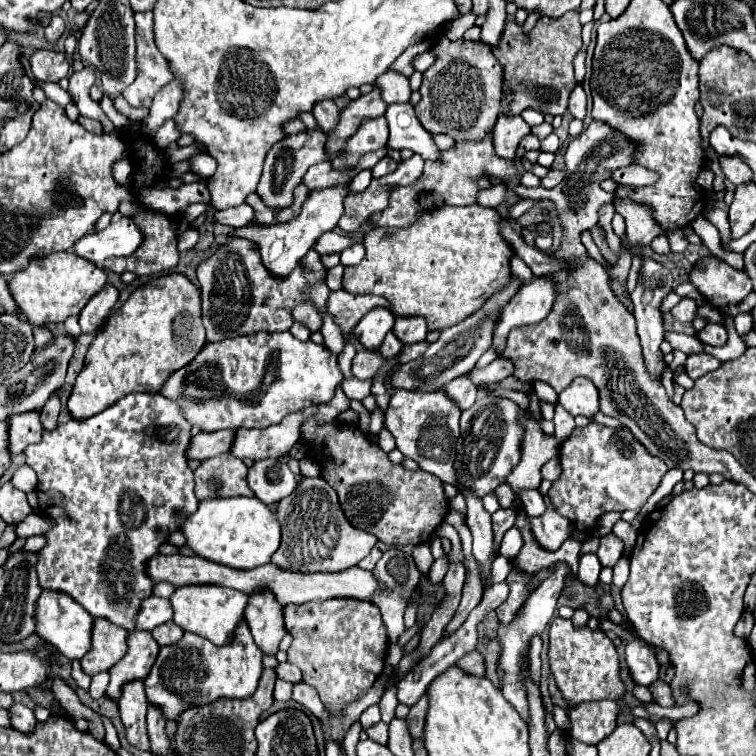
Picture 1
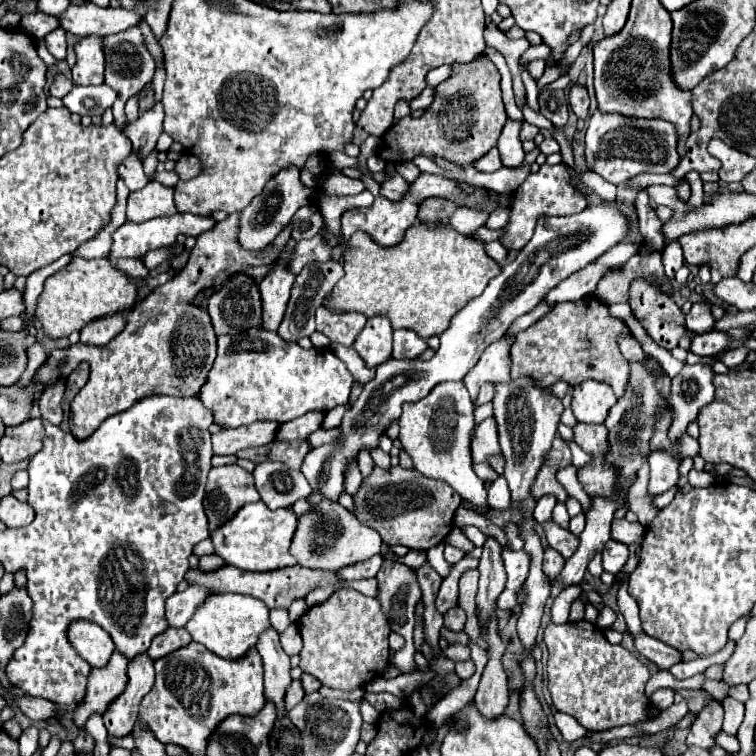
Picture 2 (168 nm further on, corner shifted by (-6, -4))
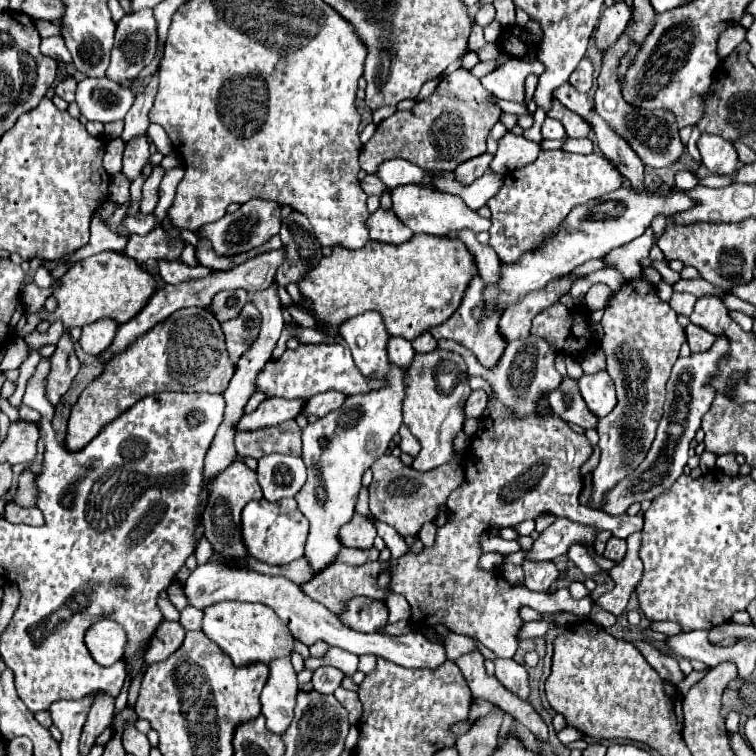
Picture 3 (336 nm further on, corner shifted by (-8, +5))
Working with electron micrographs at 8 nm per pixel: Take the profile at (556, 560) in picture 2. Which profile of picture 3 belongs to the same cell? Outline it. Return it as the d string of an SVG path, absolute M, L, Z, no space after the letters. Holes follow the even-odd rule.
M525 561L523 571L525 587L531 591L547 591L559 575L553 561Z

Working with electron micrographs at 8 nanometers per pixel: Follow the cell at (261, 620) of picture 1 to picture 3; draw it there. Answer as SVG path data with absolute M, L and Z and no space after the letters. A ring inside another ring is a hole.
M283 657L269 663L271 677L261 693L263 715L267 719L267 729L275 735L283 735L293 721L295 697L297 697L297 675L293 671L291 659Z

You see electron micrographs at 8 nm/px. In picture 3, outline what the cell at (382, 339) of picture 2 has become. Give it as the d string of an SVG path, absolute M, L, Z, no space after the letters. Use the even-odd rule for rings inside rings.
M369 311L357 315L341 325L341 337L345 339L347 347L353 353L353 361L357 369L365 377L385 379L389 373L389 359L387 359L387 331L379 313Z

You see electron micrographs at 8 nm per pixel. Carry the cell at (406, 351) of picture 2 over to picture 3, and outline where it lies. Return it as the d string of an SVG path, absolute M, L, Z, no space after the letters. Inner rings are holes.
M391 337L389 339L389 345L387 345L387 355L389 355L389 361L397 367L407 367L411 365L413 361L413 355L415 355L415 349L411 347L411 341L407 339L401 339L401 337Z

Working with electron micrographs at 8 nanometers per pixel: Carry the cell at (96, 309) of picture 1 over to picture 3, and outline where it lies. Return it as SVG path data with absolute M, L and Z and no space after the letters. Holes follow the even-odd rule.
M103 319L103 321L97 321L97 323L91 323L87 327L83 327L83 335L79 339L79 345L85 353L89 355L99 355L101 351L105 351L113 337L115 337L115 331L117 331L117 323L115 321L109 321L109 319Z

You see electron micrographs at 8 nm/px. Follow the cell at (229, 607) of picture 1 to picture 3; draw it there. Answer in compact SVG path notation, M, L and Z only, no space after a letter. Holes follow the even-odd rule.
M223 601L207 607L203 613L203 631L231 657L235 667L245 667L253 663L269 665L271 661L279 657L289 657L293 653L295 637L289 633L289 627L267 605Z

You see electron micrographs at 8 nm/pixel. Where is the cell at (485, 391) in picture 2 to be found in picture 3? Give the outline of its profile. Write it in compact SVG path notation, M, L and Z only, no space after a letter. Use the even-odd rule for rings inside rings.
M483 389L473 391L473 393L469 395L469 399L465 401L465 417L467 417L467 419L469 419L469 417L479 417L481 411L485 409L485 401L487 401L487 395L485 395Z

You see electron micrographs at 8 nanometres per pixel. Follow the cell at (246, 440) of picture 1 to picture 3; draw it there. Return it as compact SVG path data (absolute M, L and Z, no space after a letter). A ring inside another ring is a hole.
M329 391L329 393L319 393L317 397L311 397L305 405L303 415L315 415L315 417L323 417L335 409L339 409L345 403L345 393L337 393L337 391Z

